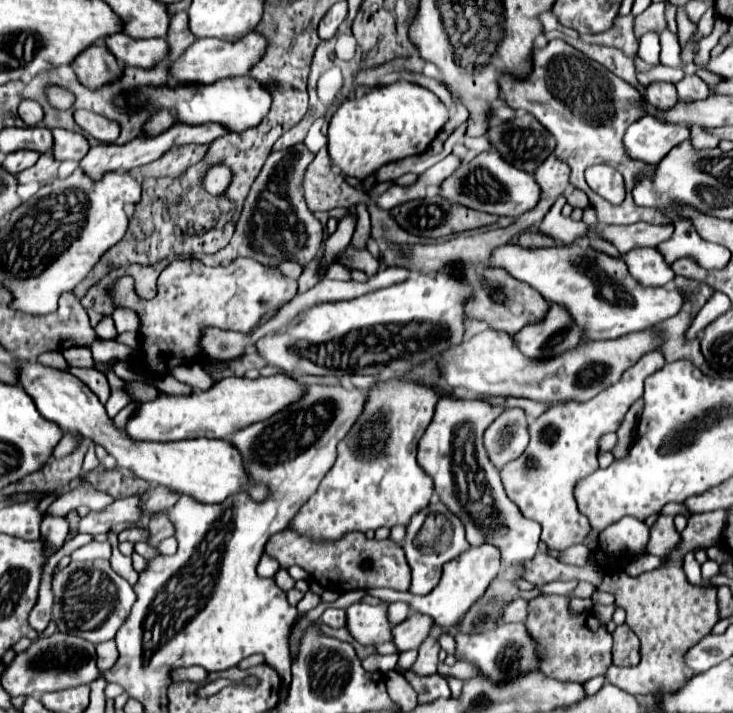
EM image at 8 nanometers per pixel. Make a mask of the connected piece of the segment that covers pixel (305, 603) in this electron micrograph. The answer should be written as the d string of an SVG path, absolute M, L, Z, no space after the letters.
M311 591L305 593L304 597L297 604L298 612L306 614L308 611L315 608L319 603L321 603L321 597L317 594L314 594Z

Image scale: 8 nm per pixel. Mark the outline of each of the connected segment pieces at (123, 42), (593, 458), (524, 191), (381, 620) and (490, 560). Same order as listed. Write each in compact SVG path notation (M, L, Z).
M123 32L107 36L105 46L115 54L121 64L149 68L167 56L167 42L163 38L155 40L135 40Z
M647 352L637 364L623 372L621 380L603 394L587 402L559 402L529 424L527 450L501 468L501 480L507 496L521 508L525 518L537 520L543 528L541 540L549 550L565 550L571 544L583 542L589 530L587 518L577 510L573 488L579 478L597 470L599 438L617 432L627 410L643 396L643 380L665 364L659 352Z
M491 148L471 160L465 160L449 178L445 178L439 186L439 196L471 210L517 218L539 202L539 186L531 174L507 164L503 158L499 158L499 152Z
M359 602L349 606L347 628L351 636L363 646L373 646L391 640L391 626L387 622L387 604L371 606L367 602Z
M483 544L483 546L477 546L477 548L469 548L459 558L447 562L443 566L441 582L427 596L413 596L409 592L397 592L397 590L391 590L391 588L369 589L367 594L373 592L373 596L377 596L377 598L381 598L382 601L389 604L396 601L407 602L411 606L411 610L431 616L433 620L437 620L439 626L457 628L459 622L463 620L463 614L467 614L467 610L481 598L481 594L485 594L491 580L497 576L499 566L501 566L499 550L491 544Z

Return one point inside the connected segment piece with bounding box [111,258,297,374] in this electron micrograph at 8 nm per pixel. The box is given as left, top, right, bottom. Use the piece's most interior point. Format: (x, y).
(191, 295)

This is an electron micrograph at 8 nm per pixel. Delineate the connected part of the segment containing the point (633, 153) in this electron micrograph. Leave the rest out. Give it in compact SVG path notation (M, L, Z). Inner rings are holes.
M643 116L633 122L623 138L623 146L629 158L637 158L647 164L655 164L679 142L689 138L689 130L685 126L665 124L655 120L653 116Z

